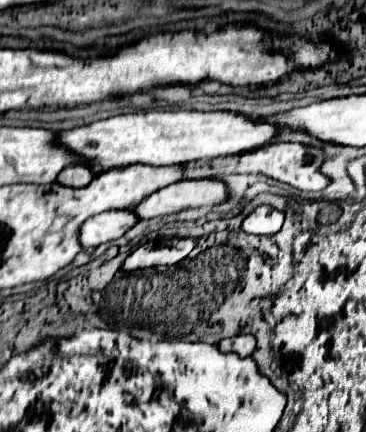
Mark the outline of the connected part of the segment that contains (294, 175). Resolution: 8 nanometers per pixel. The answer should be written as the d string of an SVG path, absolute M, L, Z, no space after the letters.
M270 143L270 145L258 147L258 149L252 149L246 153L218 157L216 161L220 161L220 169L216 169L216 173L266 175L270 179L288 183L290 187L300 189L300 191L322 191L326 185L332 183L332 179L320 171L324 157L326 157L326 153L322 147L312 147L312 145L304 145L304 143Z

